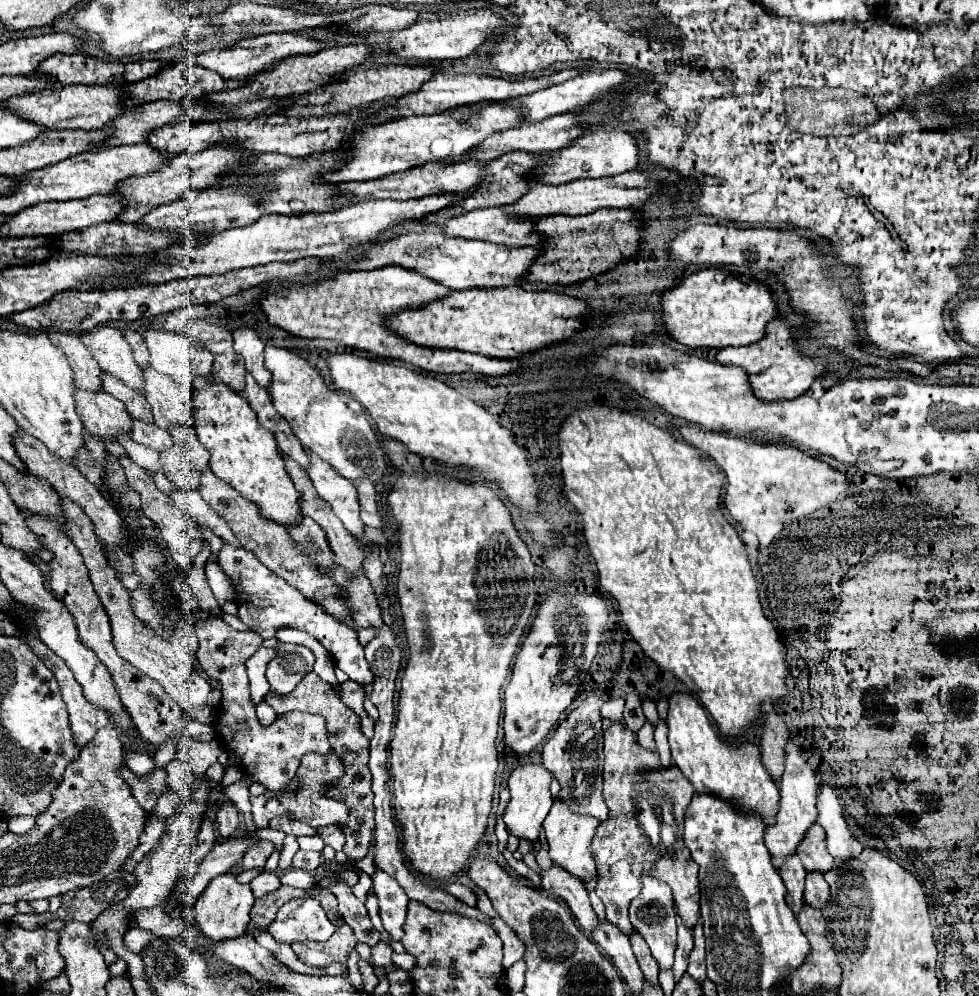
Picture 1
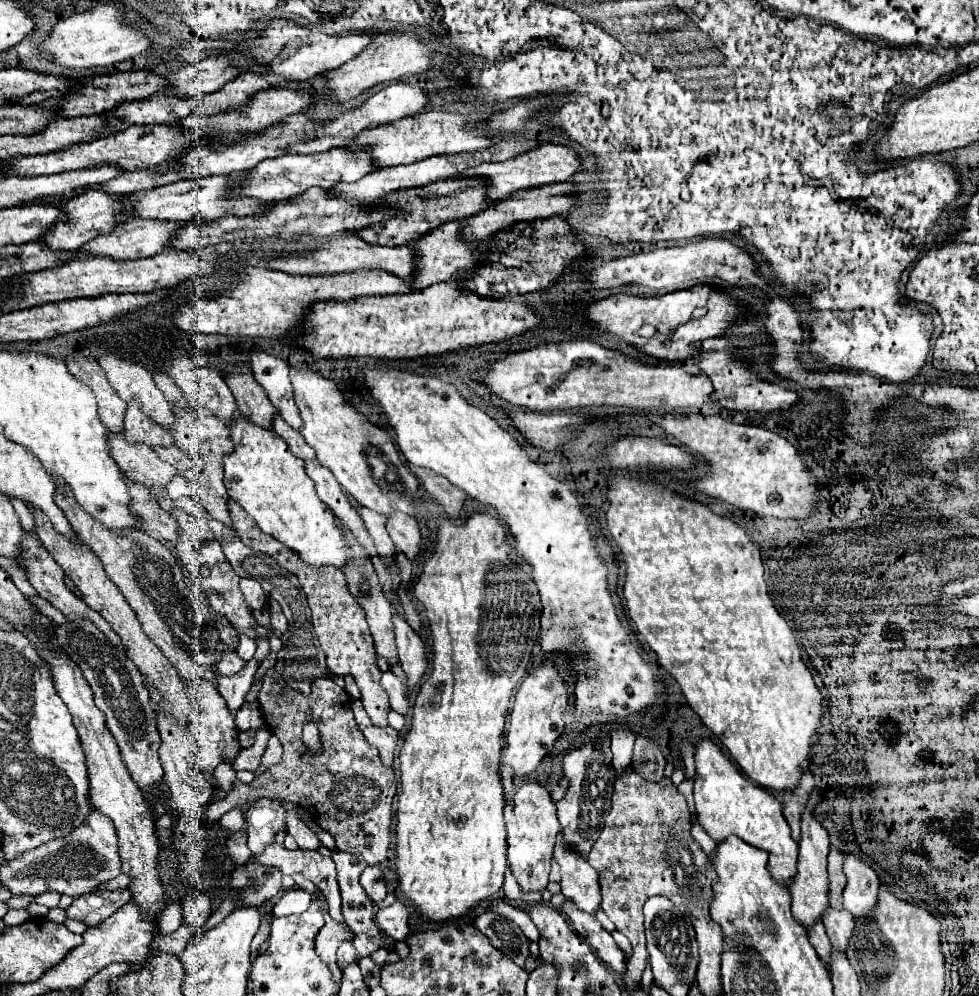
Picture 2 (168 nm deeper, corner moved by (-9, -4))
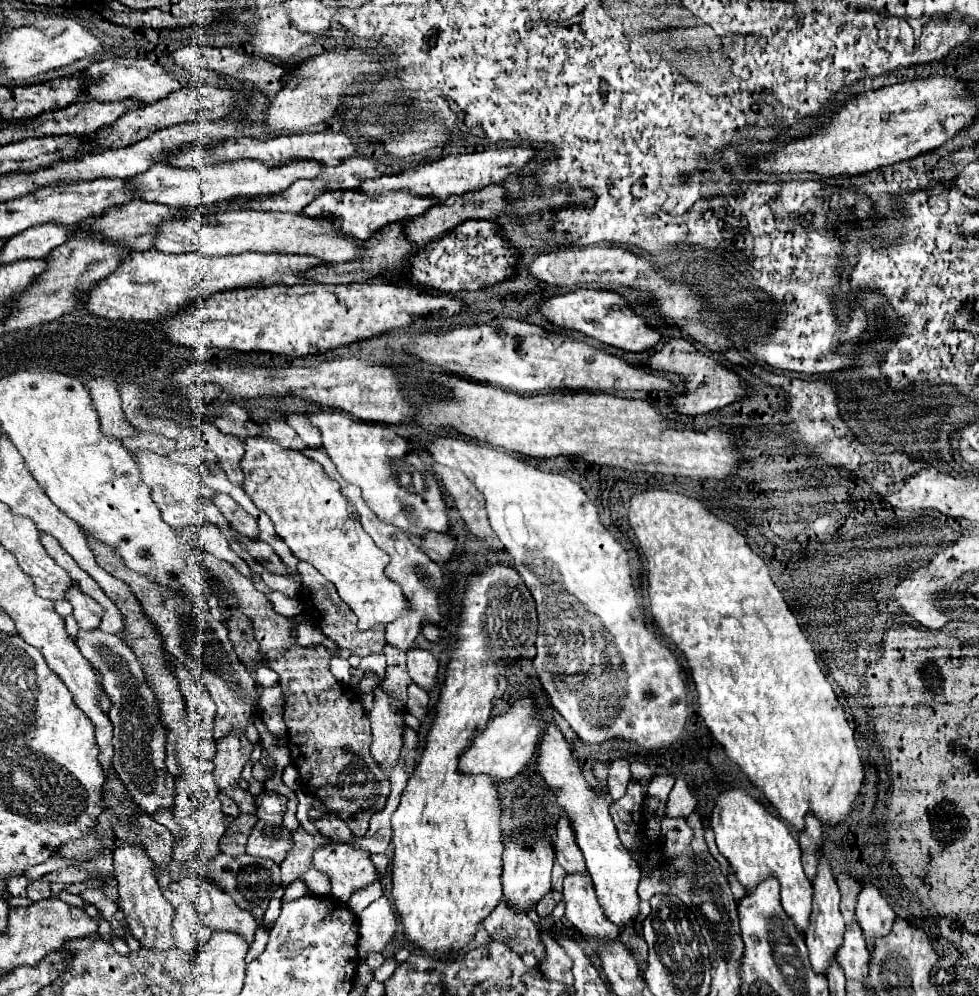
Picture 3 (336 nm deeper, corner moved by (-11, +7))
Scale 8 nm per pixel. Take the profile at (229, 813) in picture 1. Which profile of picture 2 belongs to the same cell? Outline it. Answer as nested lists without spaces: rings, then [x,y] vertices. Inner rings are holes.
[[[241,833],[241,835],[229,835],[227,837],[227,845],[225,845],[225,851],[227,851],[227,857],[235,863],[235,865],[243,865],[251,859],[249,855],[249,847],[245,843],[247,835]]]

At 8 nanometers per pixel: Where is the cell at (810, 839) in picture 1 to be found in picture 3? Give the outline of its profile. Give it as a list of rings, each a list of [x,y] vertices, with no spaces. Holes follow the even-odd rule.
[[[847,872],[837,874],[837,884],[839,884],[839,890],[841,890],[841,914],[845,918],[845,924],[851,924],[855,920],[855,896],[859,894],[861,886]]]

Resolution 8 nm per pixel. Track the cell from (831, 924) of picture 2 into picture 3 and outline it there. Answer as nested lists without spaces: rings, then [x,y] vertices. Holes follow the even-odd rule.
[[[853,922],[847,926],[843,944],[839,946],[837,952],[837,962],[845,970],[847,978],[857,978],[861,980],[867,972],[867,962],[869,962],[869,950],[863,938],[863,932],[859,930],[859,924]]]

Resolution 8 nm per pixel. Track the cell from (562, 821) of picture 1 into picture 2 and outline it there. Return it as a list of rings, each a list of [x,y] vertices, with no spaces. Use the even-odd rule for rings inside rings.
[[[561,835],[557,837],[555,861],[561,867],[561,893],[567,901],[571,901],[577,909],[595,915],[601,907],[601,887],[597,871],[587,863],[587,859],[577,859],[565,843],[561,843]]]

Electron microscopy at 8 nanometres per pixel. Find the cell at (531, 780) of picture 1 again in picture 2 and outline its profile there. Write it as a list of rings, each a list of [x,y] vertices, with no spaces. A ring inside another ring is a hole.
[[[527,783],[515,793],[513,807],[515,821],[507,825],[507,861],[513,877],[517,879],[523,893],[541,893],[549,885],[549,869],[555,849],[555,837],[559,833],[559,821],[555,815],[555,803],[549,791],[537,783]]]

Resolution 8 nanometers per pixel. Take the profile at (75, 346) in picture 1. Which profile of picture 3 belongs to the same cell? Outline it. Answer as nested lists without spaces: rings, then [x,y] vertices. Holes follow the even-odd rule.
[[[89,378],[89,388],[93,396],[93,406],[99,414],[101,430],[107,436],[113,436],[117,440],[125,436],[133,436],[135,428],[131,422],[125,418],[121,410],[121,398],[117,384],[113,380],[103,380],[103,378]]]

